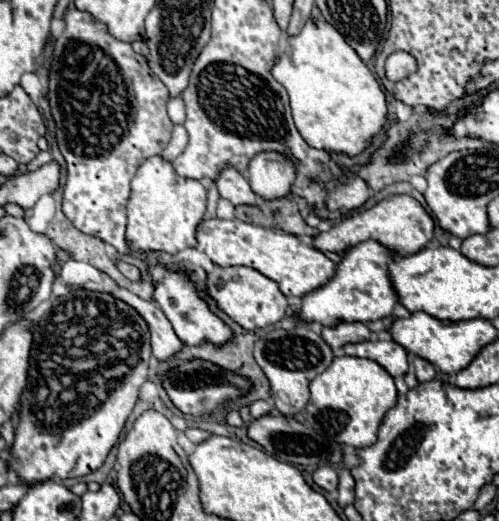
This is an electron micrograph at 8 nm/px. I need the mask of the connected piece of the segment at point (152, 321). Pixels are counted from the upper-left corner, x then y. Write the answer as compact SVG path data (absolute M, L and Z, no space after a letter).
M102 273L102 281L94 283L88 281L82 285L88 291L98 291L98 293L110 293L116 299L124 301L126 305L130 305L132 309L136 309L140 313L140 317L144 317L148 329L150 329L150 345L152 345L152 355L160 361L170 359L174 353L178 353L182 349L182 341L176 337L172 323L166 319L166 315L162 313L162 309L154 303L154 301L144 301L134 293L128 293L128 289L120 289L106 273Z

